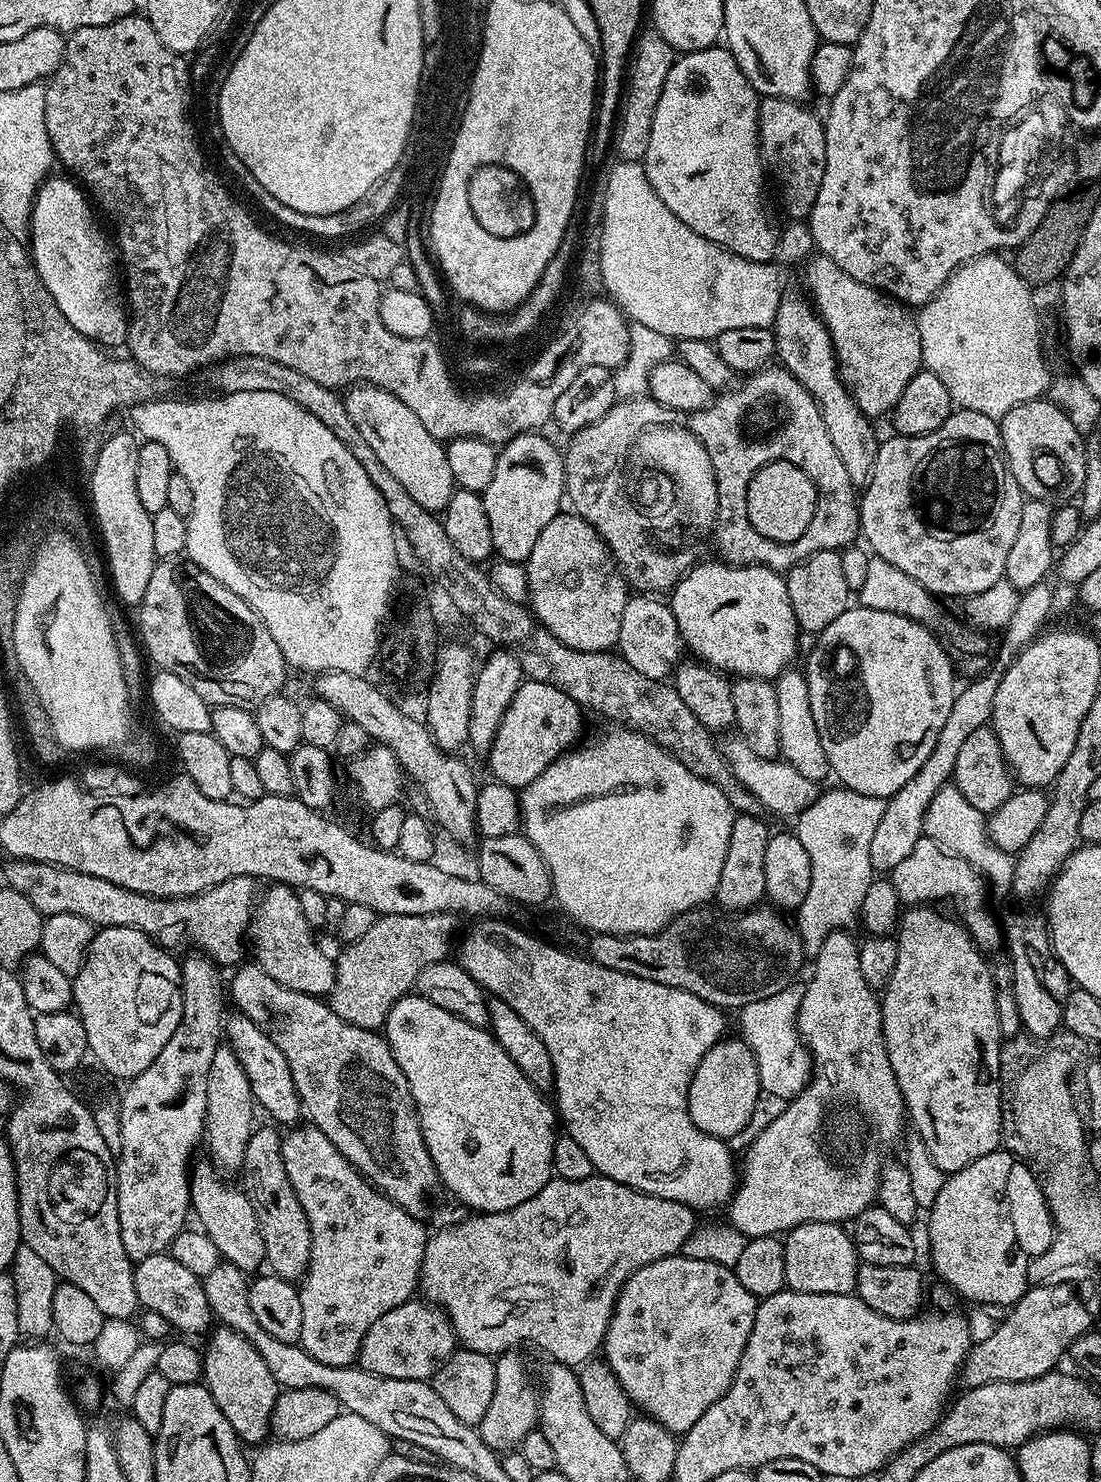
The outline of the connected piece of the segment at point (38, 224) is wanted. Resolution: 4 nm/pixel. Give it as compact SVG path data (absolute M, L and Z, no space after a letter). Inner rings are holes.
M49 175L36 192L30 229L32 263L36 265L36 272L42 278L46 290L53 292L58 310L66 314L66 322L70 322L74 330L101 346L123 345L128 339L130 313L125 297L116 293L118 256L113 241L96 221L97 213L83 187L67 175L56 175ZM59 288L72 293L63 296Z

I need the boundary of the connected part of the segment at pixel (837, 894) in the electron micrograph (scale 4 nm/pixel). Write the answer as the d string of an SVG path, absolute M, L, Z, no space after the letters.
M845 788L821 791L816 801L795 819L794 831L810 855L809 893L796 909L794 926L804 951L814 954L834 931L857 923L861 904L874 879L869 862L870 843L885 805L883 797L862 795Z

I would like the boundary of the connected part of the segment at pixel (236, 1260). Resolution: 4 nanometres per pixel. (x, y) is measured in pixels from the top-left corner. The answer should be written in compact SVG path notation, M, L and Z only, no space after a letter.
M205 1162L205 1164L193 1163L190 1168L190 1179L188 1182L190 1198L192 1199L190 1208L194 1216L200 1219L199 1227L210 1238L210 1242L214 1242L214 1246L218 1246L221 1257L227 1263L238 1266L238 1270L242 1270L246 1274L252 1274L257 1270L263 1269L266 1264L264 1259L266 1246L262 1242L262 1230L258 1230L258 1218L254 1218L254 1206L250 1206L248 1195L237 1185L235 1188L234 1185L227 1184L223 1179L227 1180L221 1175L215 1164L211 1162Z

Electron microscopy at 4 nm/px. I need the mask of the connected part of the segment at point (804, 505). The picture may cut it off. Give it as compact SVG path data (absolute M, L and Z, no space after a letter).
M774 461L758 470L752 508L746 509L747 518L764 538L792 544L810 526L817 498L816 487L802 469L785 461Z

